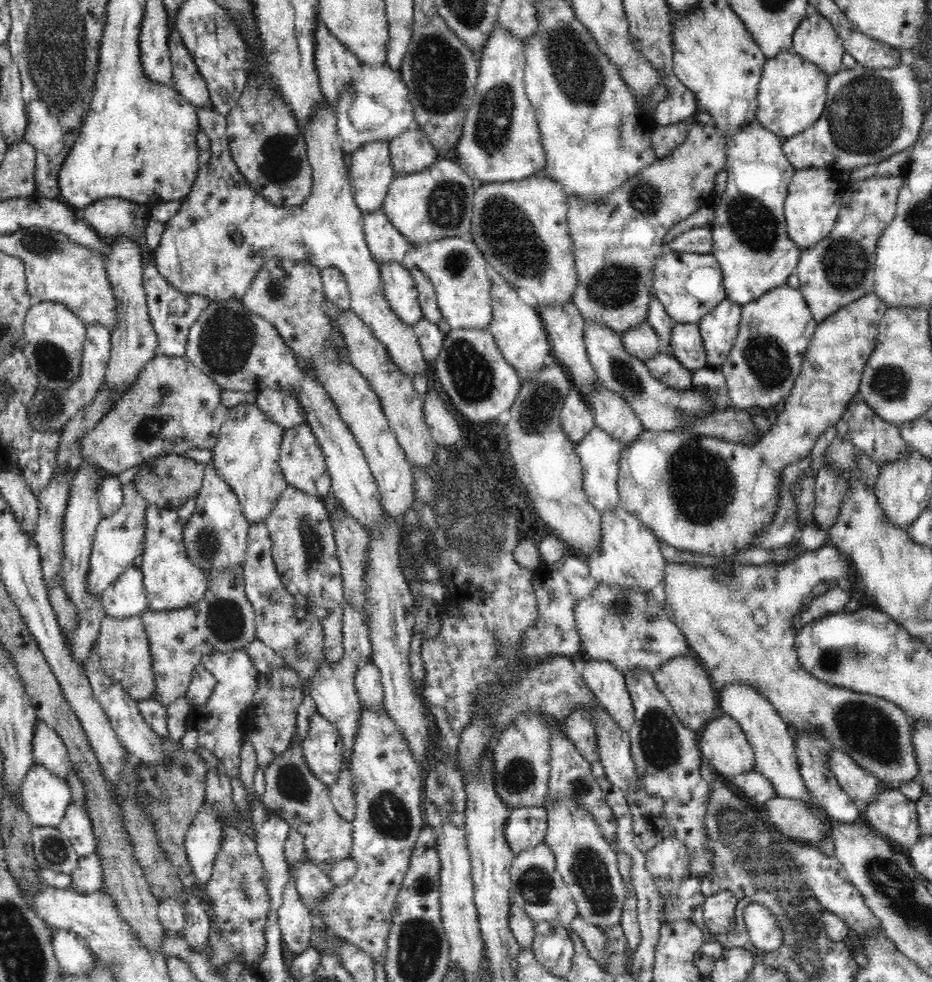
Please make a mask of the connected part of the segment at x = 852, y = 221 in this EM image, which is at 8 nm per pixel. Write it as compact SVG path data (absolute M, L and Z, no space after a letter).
M874 176L842 187L841 208L834 228L818 244L801 252L797 264L800 292L816 322L822 322L851 302L874 293L876 249L884 227L894 220L904 176Z

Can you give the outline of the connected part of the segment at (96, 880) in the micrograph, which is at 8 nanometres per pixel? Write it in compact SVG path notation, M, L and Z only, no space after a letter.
M94 852L78 861L71 874L71 888L80 894L93 894L103 885L102 857Z

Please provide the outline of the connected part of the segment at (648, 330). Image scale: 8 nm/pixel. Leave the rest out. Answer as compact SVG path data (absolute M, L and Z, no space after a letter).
M648 322L624 331L622 342L628 354L642 363L646 363L646 360L654 358L656 354L663 350L660 338Z

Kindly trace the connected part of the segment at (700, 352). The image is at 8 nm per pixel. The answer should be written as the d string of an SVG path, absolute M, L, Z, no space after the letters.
M674 323L671 330L673 355L692 372L707 366L706 349L699 323Z

